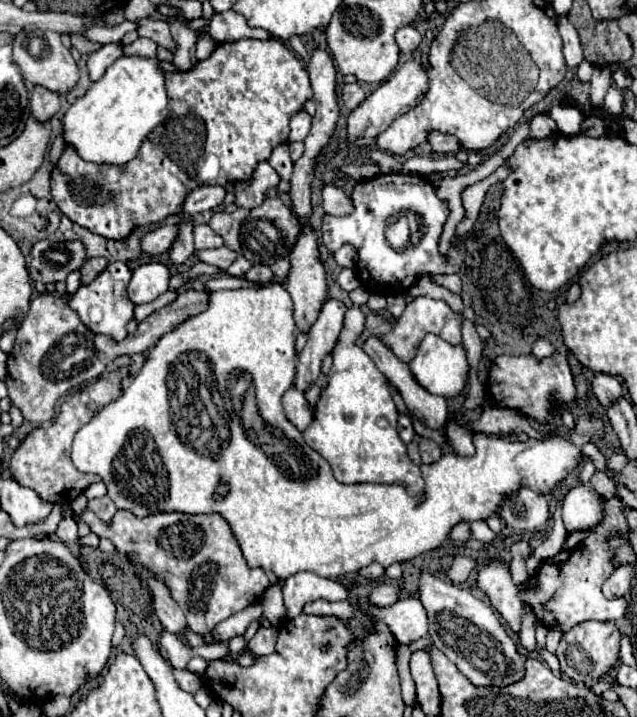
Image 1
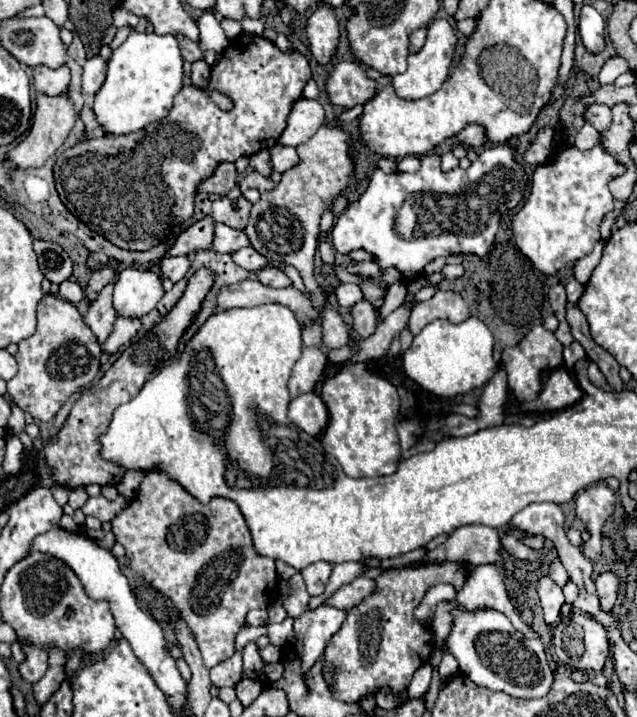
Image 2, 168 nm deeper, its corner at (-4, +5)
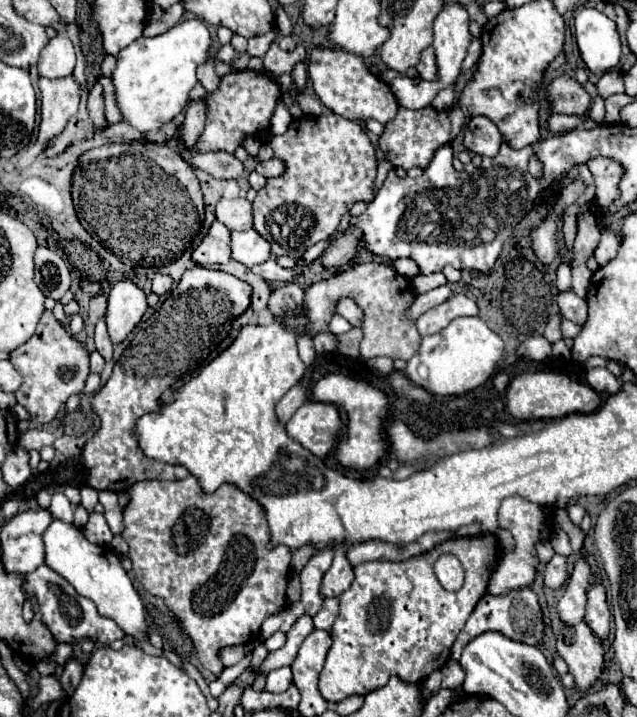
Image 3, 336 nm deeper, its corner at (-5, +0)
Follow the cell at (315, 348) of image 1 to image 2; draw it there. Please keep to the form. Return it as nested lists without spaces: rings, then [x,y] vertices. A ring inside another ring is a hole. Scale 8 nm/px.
[[[323,346],[303,348],[303,356],[295,364],[291,380],[289,380],[291,398],[297,398],[299,394],[305,394],[305,392],[313,392],[317,380],[323,374],[325,364],[327,364],[327,354],[325,354]]]

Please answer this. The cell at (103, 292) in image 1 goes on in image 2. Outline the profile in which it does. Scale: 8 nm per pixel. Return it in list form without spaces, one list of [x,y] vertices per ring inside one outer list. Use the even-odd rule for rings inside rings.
[[[109,282],[97,296],[97,300],[93,300],[89,304],[89,310],[85,314],[85,322],[87,326],[95,332],[97,340],[103,344],[109,334],[113,332],[113,324],[117,320],[117,312],[113,308],[113,284]]]

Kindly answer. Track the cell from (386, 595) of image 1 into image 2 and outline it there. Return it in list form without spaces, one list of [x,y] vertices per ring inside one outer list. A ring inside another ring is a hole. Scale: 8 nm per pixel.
[[[361,576],[361,578],[353,580],[351,584],[343,586],[339,592],[335,592],[335,594],[327,600],[327,604],[335,606],[335,608],[341,608],[341,610],[349,610],[349,608],[361,604],[365,598],[369,598],[375,590],[377,590],[375,580]]]

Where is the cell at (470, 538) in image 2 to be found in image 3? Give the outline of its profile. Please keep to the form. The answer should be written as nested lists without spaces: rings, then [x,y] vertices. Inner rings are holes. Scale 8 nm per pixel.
[[[522,589],[522,591],[512,591],[508,595],[502,595],[502,597],[480,599],[480,603],[472,611],[470,619],[466,621],[464,629],[460,631],[456,643],[452,645],[450,661],[458,661],[466,643],[472,641],[474,637],[486,633],[486,631],[498,631],[498,633],[510,637],[512,641],[522,641],[526,645],[540,645],[542,639],[544,639],[544,615],[542,615],[536,593],[530,591],[530,589]]]

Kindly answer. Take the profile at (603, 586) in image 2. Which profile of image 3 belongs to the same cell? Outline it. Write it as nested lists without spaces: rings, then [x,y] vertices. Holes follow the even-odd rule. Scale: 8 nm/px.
[[[594,585],[588,589],[588,605],[586,605],[586,617],[584,623],[590,627],[590,631],[598,639],[608,639],[610,635],[610,609],[606,603],[606,591],[602,585]]]

